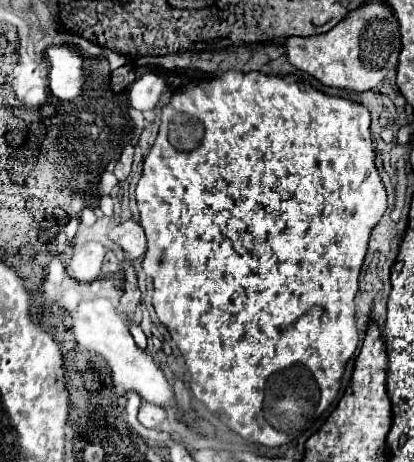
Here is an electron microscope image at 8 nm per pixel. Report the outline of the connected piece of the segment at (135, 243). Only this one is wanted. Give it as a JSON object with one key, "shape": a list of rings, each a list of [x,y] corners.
{"shape":[[[127,220],[123,224],[119,224],[113,232],[115,242],[125,250],[127,260],[133,258],[141,258],[147,250],[147,238],[145,232],[141,228],[141,224],[137,224],[135,220]]]}

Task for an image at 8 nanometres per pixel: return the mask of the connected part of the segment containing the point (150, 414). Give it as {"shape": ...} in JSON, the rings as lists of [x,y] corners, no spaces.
{"shape":[[[143,402],[139,408],[139,422],[147,428],[157,428],[165,418],[167,418],[167,410],[163,406]]]}

